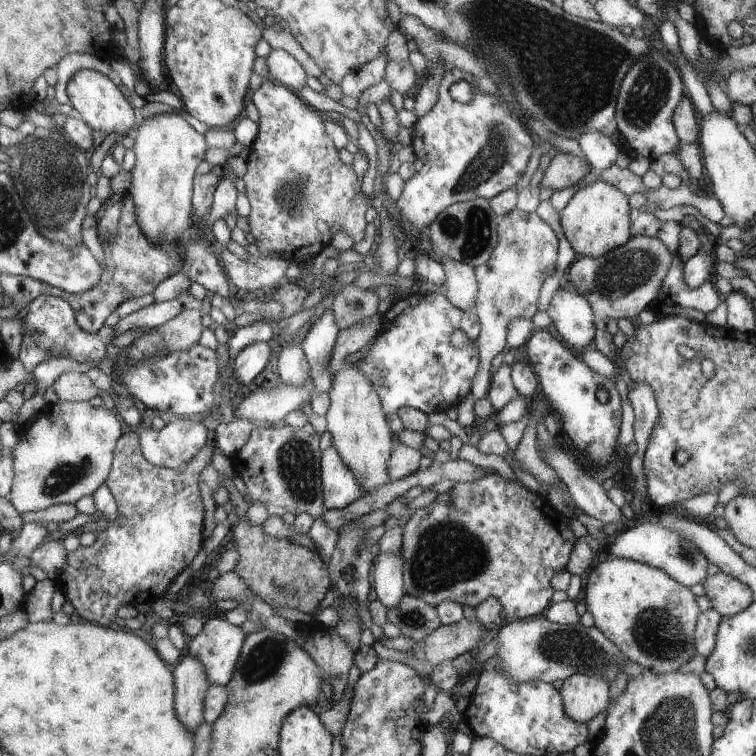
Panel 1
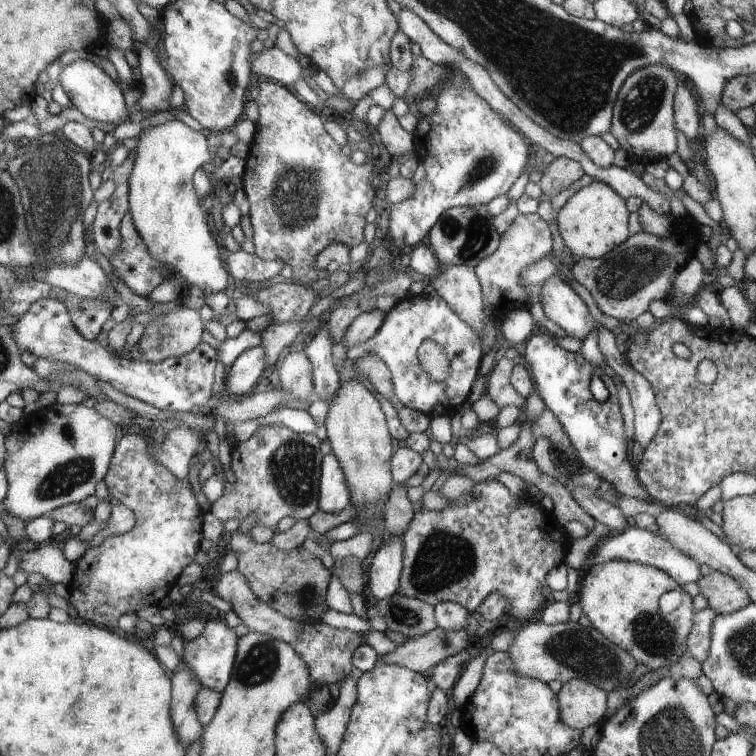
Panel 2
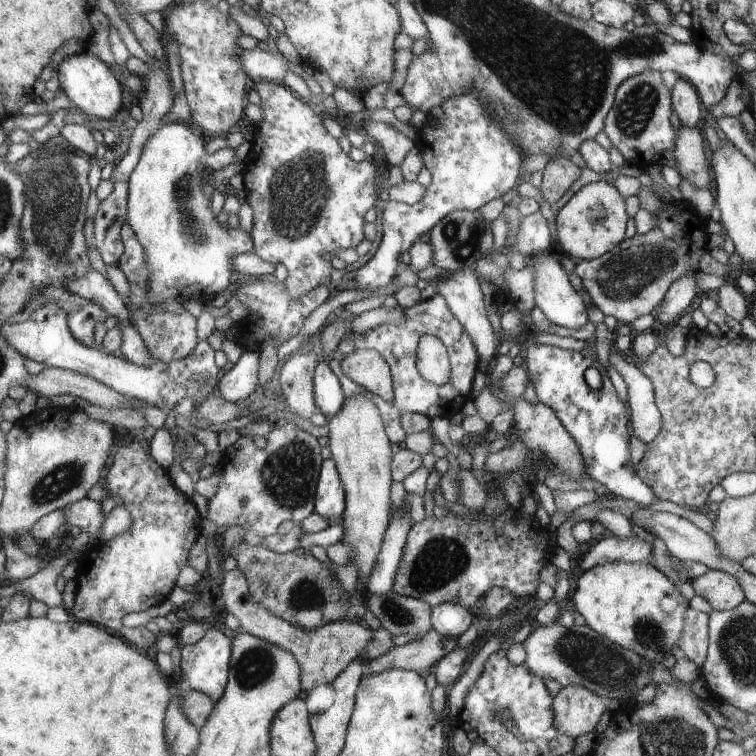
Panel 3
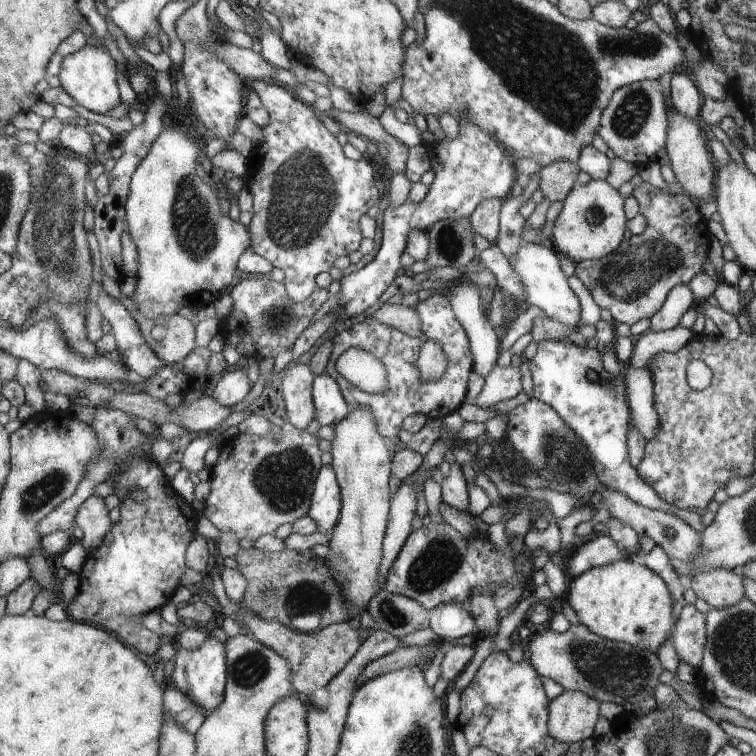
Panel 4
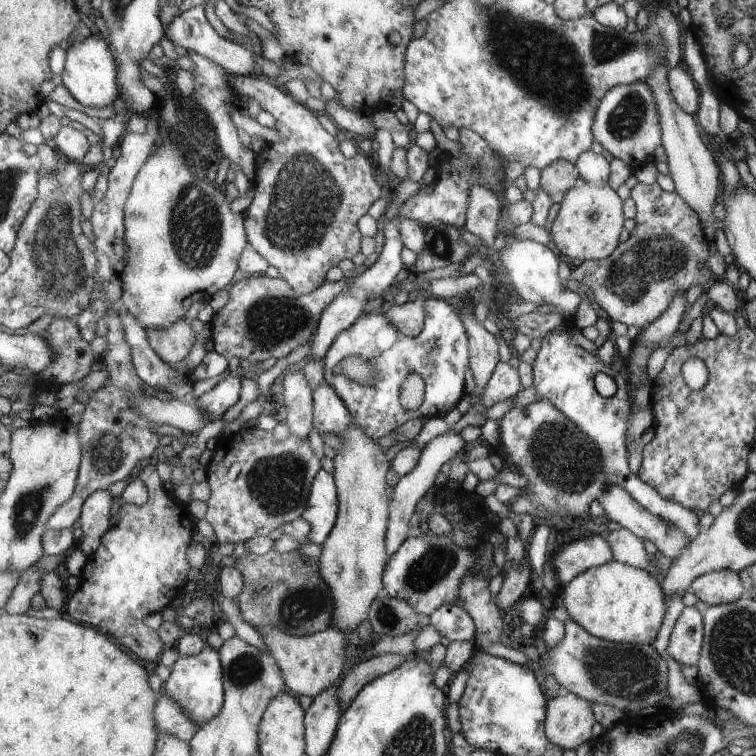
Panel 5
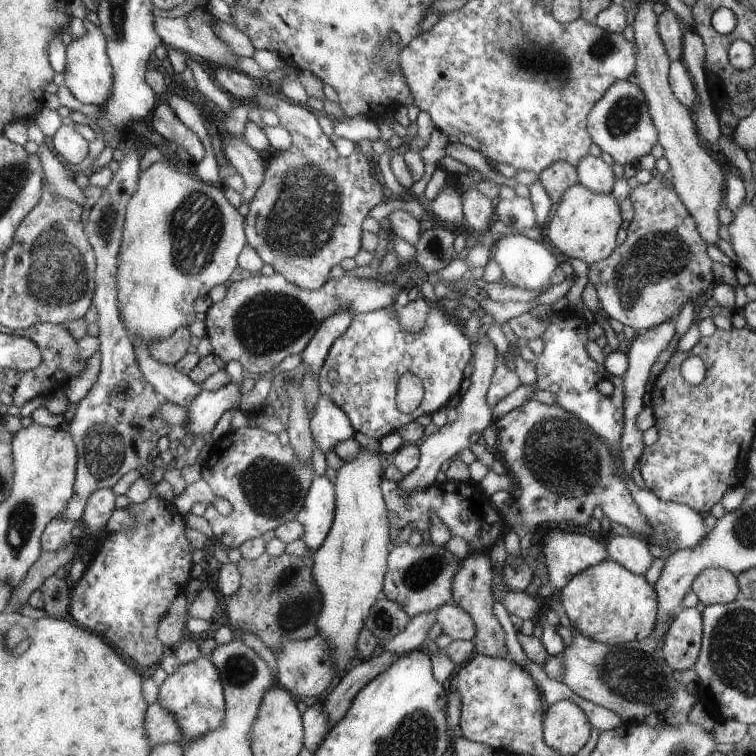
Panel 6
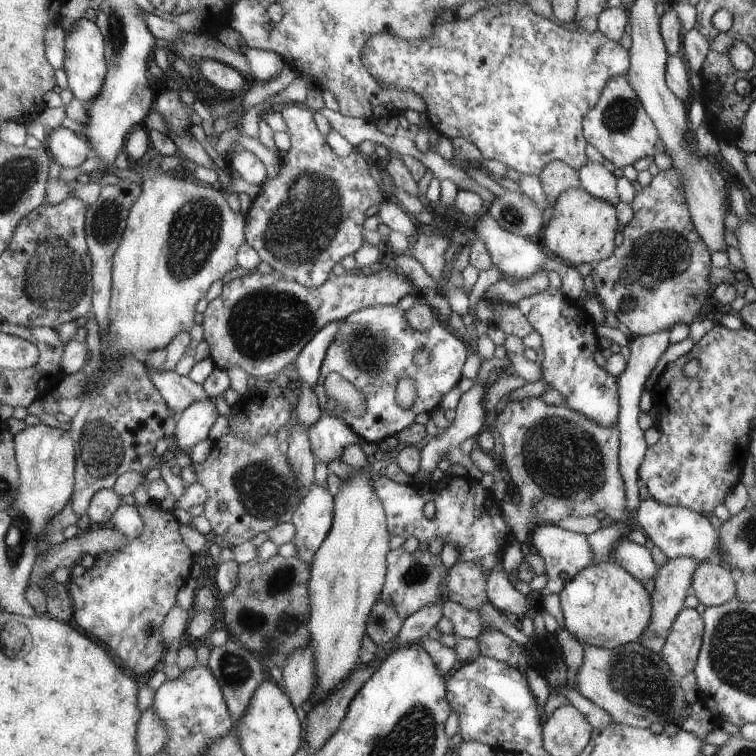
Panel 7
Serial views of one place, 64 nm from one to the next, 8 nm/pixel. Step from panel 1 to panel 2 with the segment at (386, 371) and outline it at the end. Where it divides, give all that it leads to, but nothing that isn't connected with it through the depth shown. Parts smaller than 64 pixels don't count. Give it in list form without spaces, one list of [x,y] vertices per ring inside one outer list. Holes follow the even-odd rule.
[[[422,294],[410,295],[405,299],[399,300],[394,308],[387,312],[384,323],[380,326],[377,334],[374,334],[370,340],[345,350],[346,358],[348,359],[337,361],[337,372],[342,382],[349,381],[353,376],[359,376],[360,372],[354,368],[354,362],[358,358],[366,356],[366,354],[372,354],[372,356],[380,358],[388,366],[391,374],[394,398],[388,400],[388,398],[380,396],[380,404],[382,404],[382,410],[384,410],[384,414],[388,418],[388,422],[400,422],[398,410],[396,409],[400,405],[412,408],[412,410],[418,410],[418,412],[426,414],[431,419],[443,416],[451,417],[460,412],[462,404],[466,403],[466,398],[469,397],[468,394],[471,394],[470,390],[473,389],[477,380],[478,366],[480,366],[480,360],[482,360],[482,345],[480,336],[473,330],[471,324],[461,319],[459,314],[455,313],[452,306],[448,305],[444,298],[440,298],[438,294],[433,298],[426,295],[423,297]],[[428,339],[435,340],[444,349],[450,361],[450,372],[444,382],[432,381],[420,366],[418,348],[420,348],[424,340]]]

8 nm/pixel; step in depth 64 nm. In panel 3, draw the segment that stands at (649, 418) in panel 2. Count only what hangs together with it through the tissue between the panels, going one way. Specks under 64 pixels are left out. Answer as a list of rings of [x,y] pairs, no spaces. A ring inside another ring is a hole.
[[[612,349],[609,362],[620,372],[627,386],[627,398],[632,433],[649,443],[662,428],[662,417],[655,403],[652,381],[642,370],[634,370],[630,359]]]

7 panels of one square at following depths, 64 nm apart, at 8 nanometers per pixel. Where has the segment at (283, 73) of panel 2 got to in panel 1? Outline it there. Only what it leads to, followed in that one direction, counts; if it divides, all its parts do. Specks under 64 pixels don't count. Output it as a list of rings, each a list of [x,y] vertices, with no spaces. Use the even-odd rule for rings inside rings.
[[[272,49],[265,59],[266,68],[270,72],[269,79],[274,80],[275,83],[291,87],[297,93],[307,85],[308,74],[305,73],[300,62],[288,52]]]

